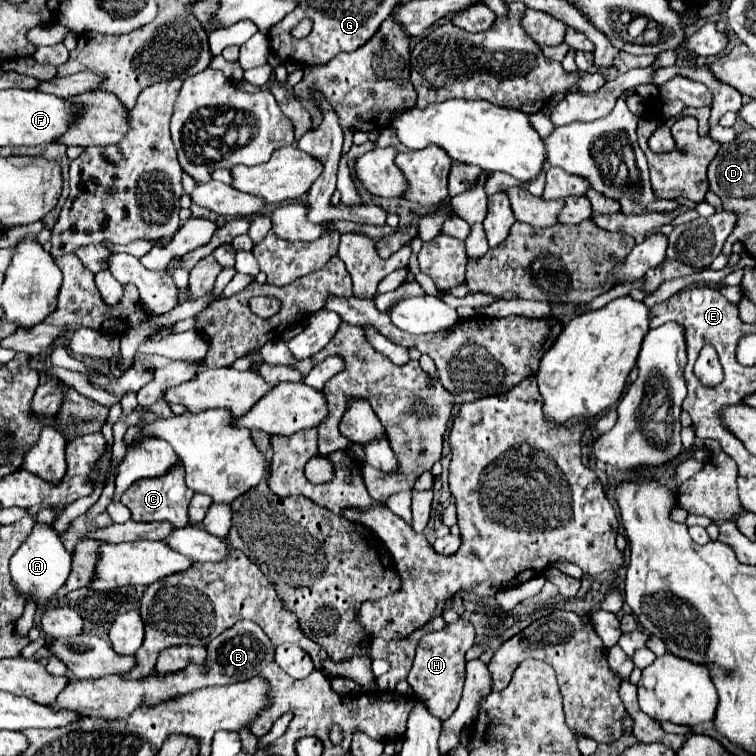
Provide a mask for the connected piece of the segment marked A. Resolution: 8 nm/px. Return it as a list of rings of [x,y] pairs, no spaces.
[[[36,525],[30,537],[20,545],[20,549],[10,559],[12,587],[20,597],[24,597],[26,603],[32,599],[36,605],[36,615],[40,615],[50,605],[50,601],[54,601],[58,589],[66,583],[70,575],[70,563],[72,557],[64,549],[52,525]]]

